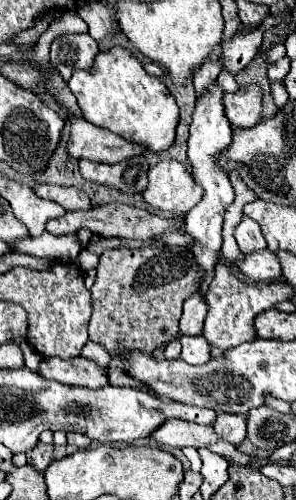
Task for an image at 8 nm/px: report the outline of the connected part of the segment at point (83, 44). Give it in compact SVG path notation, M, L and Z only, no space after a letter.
M62 34L50 46L50 60L66 82L76 68L92 68L96 54L98 44L90 34Z

